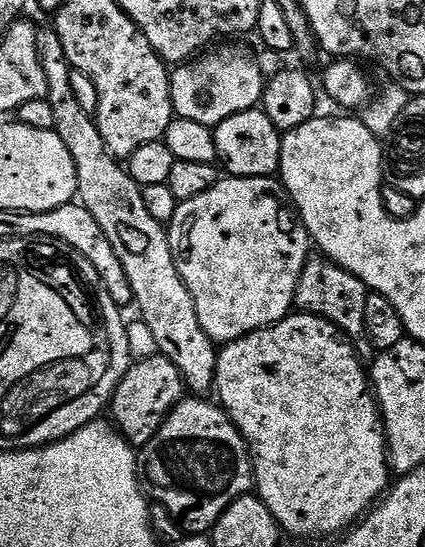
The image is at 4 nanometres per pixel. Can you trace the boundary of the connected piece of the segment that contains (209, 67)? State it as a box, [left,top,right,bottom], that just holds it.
[170,49,264,127]

